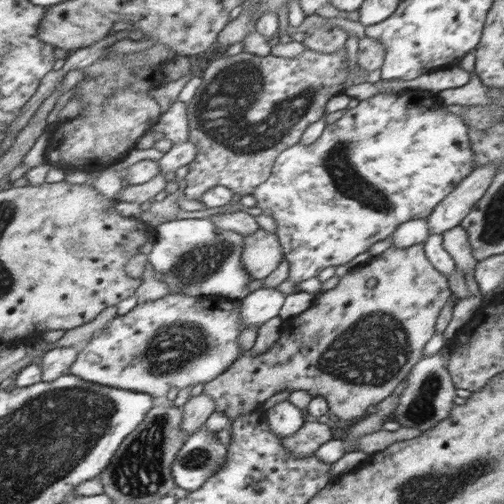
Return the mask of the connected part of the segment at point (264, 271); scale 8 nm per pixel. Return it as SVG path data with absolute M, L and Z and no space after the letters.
M257 229L247 237L244 254L244 268L252 280L264 280L275 272L283 262L283 248L277 234Z

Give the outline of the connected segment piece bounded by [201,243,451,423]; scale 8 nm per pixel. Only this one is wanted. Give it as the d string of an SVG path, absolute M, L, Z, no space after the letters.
M423 243L405 248L389 247L362 266L349 270L336 287L317 295L309 310L284 319L280 339L265 354L255 356L252 350L243 352L227 372L206 382L201 393L211 395L217 403L216 411L224 412L232 420L255 410L281 390L307 390L314 397L323 396L329 401L333 417L349 423L357 421L367 415L367 406L376 405L391 395L422 357L424 344L433 334L437 312L449 294L446 276L433 268L425 256Z

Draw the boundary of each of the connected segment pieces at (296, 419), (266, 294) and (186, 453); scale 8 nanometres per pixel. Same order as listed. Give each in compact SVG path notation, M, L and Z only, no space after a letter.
M281 401L268 409L266 420L271 430L282 439L293 436L307 420L303 418L301 408L289 401Z
M261 287L240 300L241 318L246 326L262 327L272 318L280 316L280 310L286 301L283 292L277 288Z
M203 426L185 441L172 472L176 485L189 492L201 490L227 464L232 431L211 432Z

